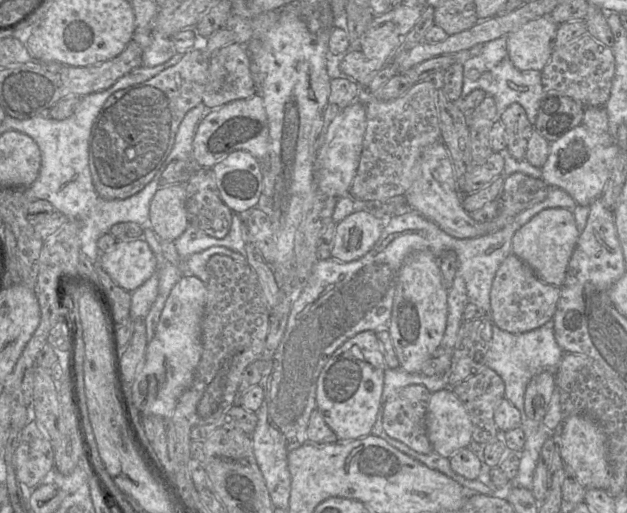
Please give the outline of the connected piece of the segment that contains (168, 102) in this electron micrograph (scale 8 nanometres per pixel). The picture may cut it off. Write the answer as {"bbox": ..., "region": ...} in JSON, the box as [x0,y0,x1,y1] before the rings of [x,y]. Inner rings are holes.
{"bbox":[89,47,210,200],"region":[[[199,47],[151,79],[114,92],[102,106],[89,138],[89,169],[97,194],[106,200],[126,199],[141,191],[170,154],[179,125],[186,113],[202,103],[208,82],[210,57]]]}

